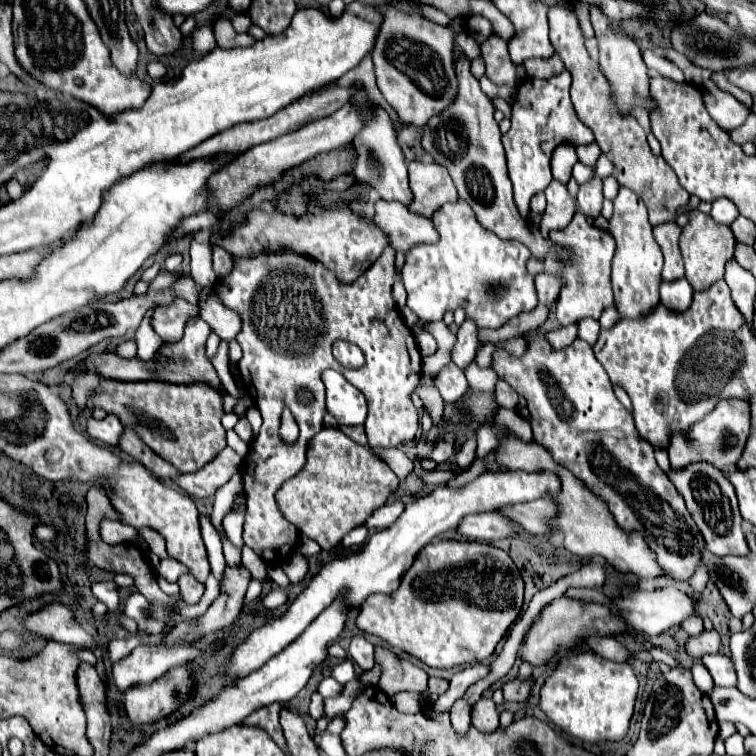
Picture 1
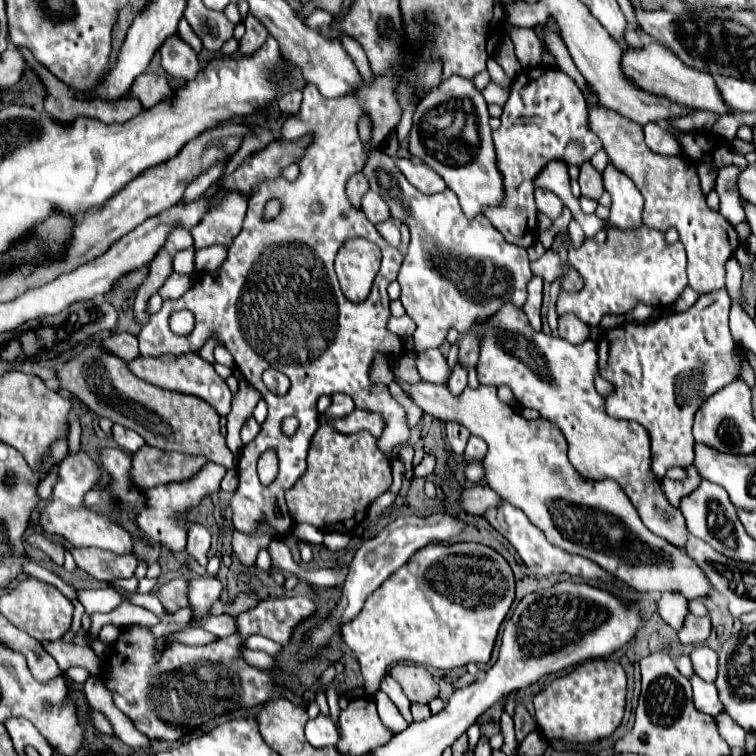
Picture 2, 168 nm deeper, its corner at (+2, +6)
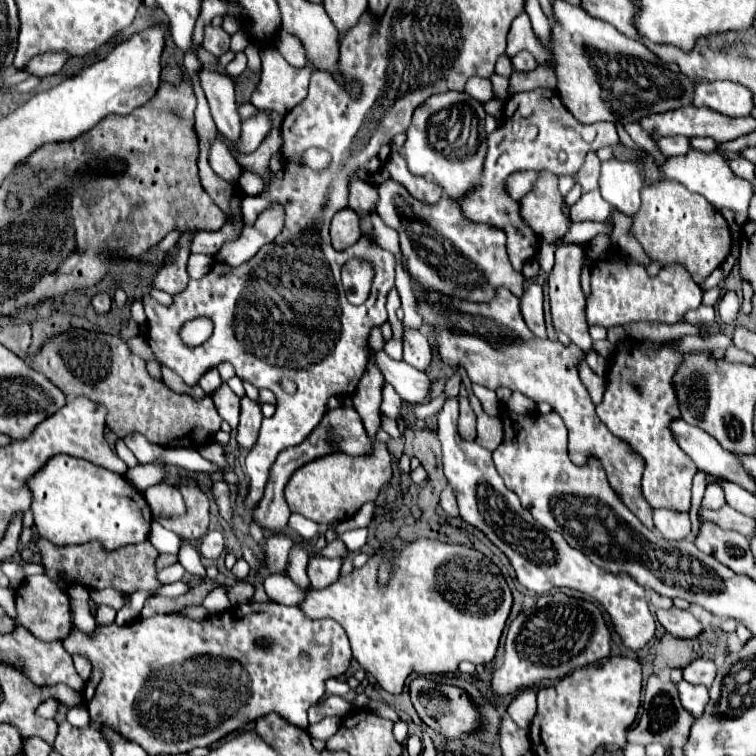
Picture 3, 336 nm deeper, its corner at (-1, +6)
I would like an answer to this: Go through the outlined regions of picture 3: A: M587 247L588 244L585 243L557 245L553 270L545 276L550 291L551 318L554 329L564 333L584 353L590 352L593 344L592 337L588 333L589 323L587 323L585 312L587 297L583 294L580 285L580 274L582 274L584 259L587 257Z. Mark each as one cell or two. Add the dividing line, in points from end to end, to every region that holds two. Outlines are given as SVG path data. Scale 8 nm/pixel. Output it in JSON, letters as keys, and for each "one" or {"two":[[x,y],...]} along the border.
{"A":"one"}

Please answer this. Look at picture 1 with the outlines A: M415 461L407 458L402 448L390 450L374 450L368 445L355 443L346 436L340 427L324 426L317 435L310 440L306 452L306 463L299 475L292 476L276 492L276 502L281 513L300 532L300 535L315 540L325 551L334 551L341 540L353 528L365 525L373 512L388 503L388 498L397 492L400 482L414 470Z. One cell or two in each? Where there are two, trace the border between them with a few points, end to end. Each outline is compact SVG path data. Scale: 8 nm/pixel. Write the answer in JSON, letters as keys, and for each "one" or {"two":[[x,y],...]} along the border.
{"A":{"two":[[375,450],[374,452],[390,467],[400,481]]}}

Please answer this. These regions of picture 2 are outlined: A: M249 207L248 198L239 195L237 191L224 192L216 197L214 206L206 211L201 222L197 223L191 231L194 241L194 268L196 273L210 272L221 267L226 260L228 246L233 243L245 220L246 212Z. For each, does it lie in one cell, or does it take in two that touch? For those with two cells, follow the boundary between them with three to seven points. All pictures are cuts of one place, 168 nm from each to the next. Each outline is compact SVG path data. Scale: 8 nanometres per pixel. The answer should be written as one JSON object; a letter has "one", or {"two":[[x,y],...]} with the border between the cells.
{"A":{"two":[[227,247],[222,244],[213,244],[194,249]]}}

